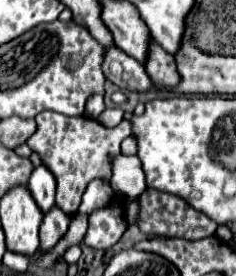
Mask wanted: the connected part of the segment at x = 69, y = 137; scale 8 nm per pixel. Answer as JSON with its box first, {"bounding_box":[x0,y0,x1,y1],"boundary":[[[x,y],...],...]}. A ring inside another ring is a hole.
{"bounding_box":[28,111,132,215],"boundary":[[[42,111],[36,117],[36,123],[38,129],[28,139],[28,145],[32,151],[40,153],[42,163],[54,173],[58,181],[56,205],[64,213],[76,215],[86,185],[96,177],[110,179],[110,159],[120,155],[120,143],[132,133],[132,125],[124,119],[120,125],[110,129],[88,117],[68,117],[54,111]]]}

